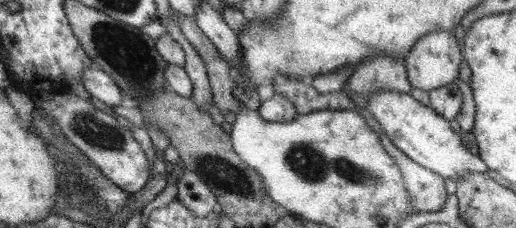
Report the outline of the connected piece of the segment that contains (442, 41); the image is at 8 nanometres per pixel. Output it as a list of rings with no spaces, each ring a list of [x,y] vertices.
[[[438,30],[422,36],[404,57],[404,65],[412,88],[431,91],[451,84],[458,76],[459,64],[464,56],[452,30]]]

